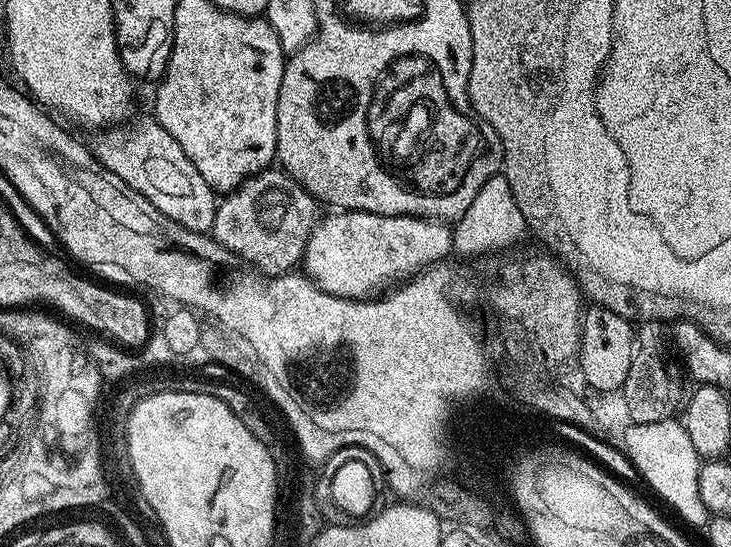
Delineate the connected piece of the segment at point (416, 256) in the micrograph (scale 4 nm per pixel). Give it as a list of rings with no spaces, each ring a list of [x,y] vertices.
[[[336,210],[331,213],[333,216],[328,216],[319,221],[313,227],[313,230],[308,235],[308,241],[304,246],[304,255],[302,257],[302,268],[309,277],[318,281],[320,291],[330,294],[331,296],[339,296],[342,300],[363,300],[379,297],[381,294],[387,293],[389,290],[395,289],[401,282],[407,282],[413,276],[419,275],[423,270],[432,265],[441,263],[445,259],[444,256],[453,251],[452,235],[453,229],[447,223],[437,222],[434,220],[424,220],[420,216],[383,216],[382,214],[370,214],[369,212],[350,212],[347,210]]]

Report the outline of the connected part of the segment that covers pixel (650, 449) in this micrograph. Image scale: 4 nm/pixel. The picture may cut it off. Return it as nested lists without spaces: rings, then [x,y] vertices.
[[[669,418],[658,422],[632,424],[623,433],[623,447],[628,447],[628,456],[636,467],[636,472],[685,520],[694,527],[703,529],[710,519],[710,513],[702,500],[698,478],[702,467],[702,458],[690,442],[683,423],[679,419]]]

